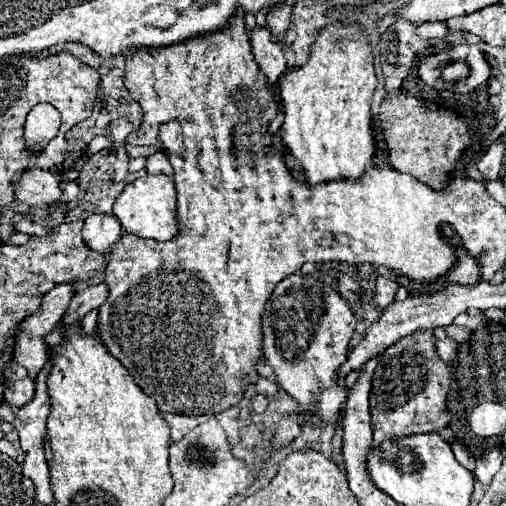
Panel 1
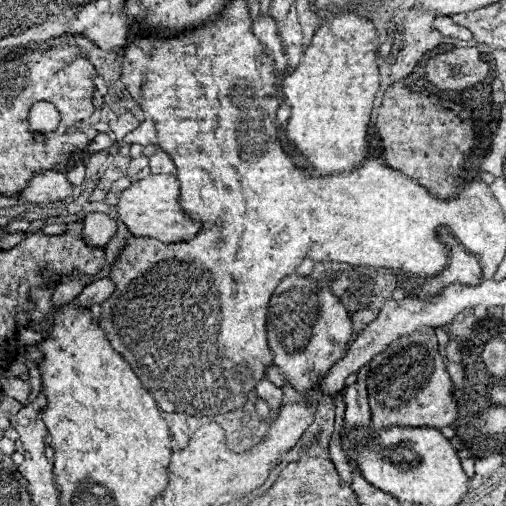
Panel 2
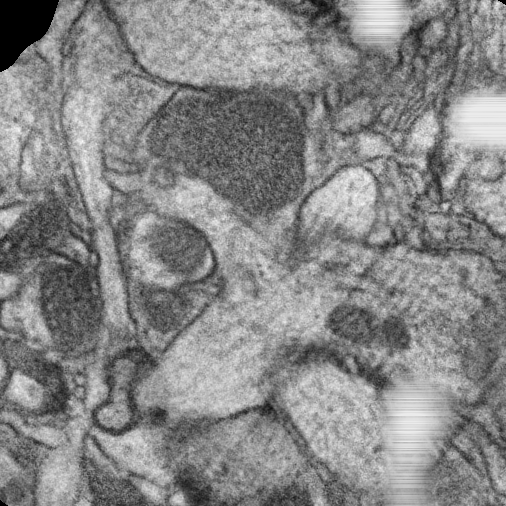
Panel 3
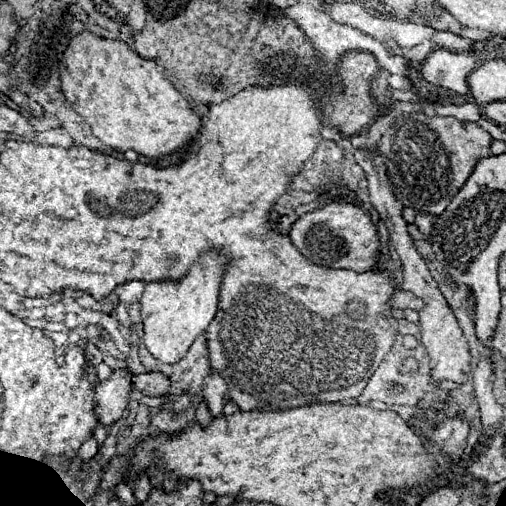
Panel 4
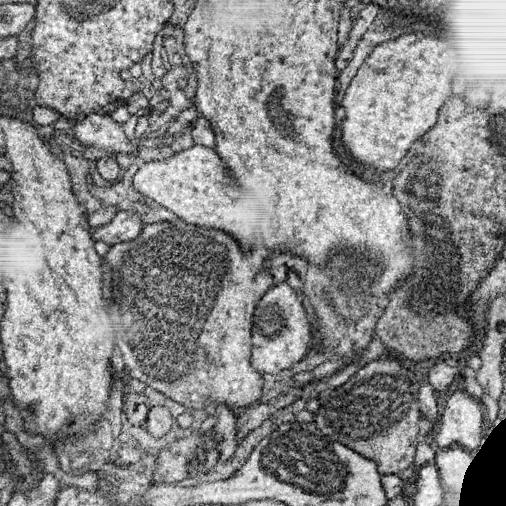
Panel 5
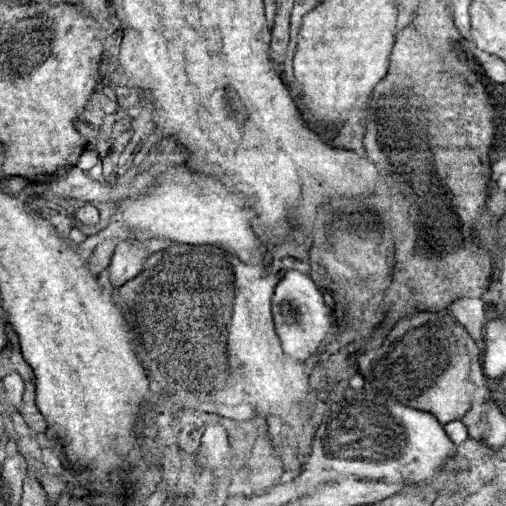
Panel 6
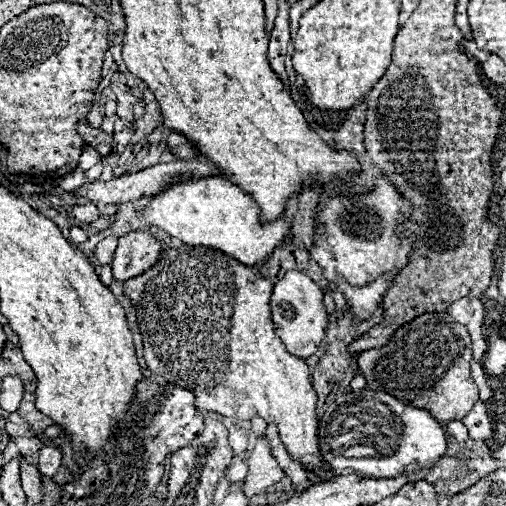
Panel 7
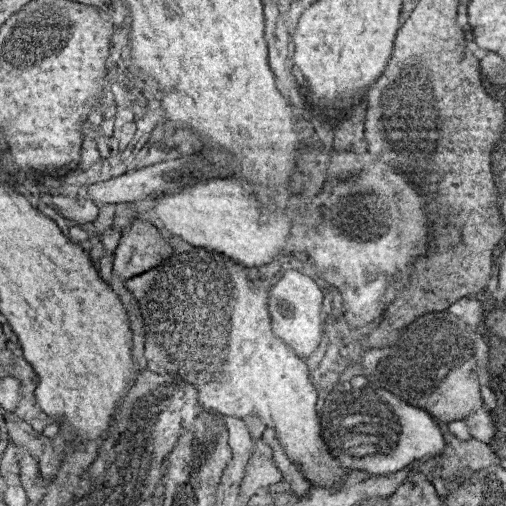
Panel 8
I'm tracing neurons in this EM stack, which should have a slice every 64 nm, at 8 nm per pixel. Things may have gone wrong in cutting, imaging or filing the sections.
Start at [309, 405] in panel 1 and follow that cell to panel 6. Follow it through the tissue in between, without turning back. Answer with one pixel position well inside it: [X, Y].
[301, 318]

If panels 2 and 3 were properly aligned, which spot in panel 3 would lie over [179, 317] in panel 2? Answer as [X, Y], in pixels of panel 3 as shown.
[245, 155]

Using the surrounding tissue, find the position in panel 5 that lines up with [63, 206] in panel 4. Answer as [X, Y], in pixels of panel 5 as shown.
[276, 59]

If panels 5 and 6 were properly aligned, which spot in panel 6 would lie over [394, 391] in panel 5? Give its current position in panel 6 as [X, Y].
[430, 341]

